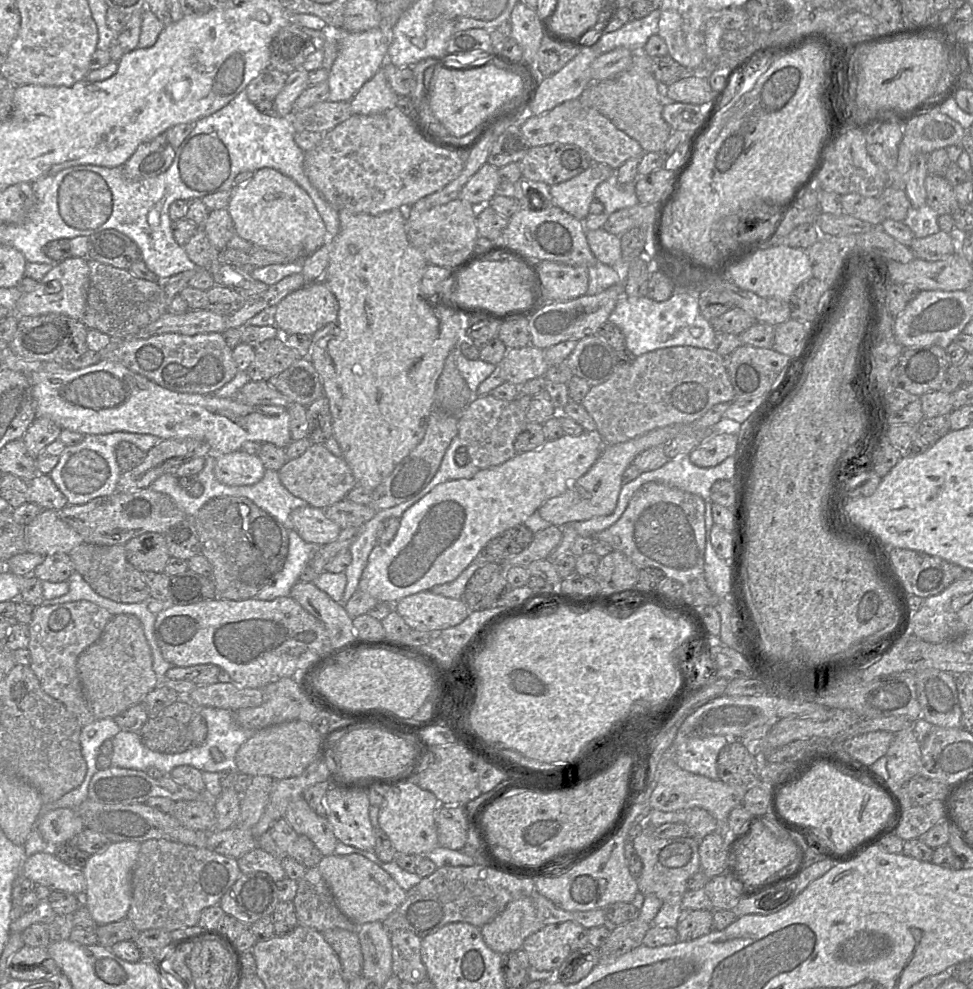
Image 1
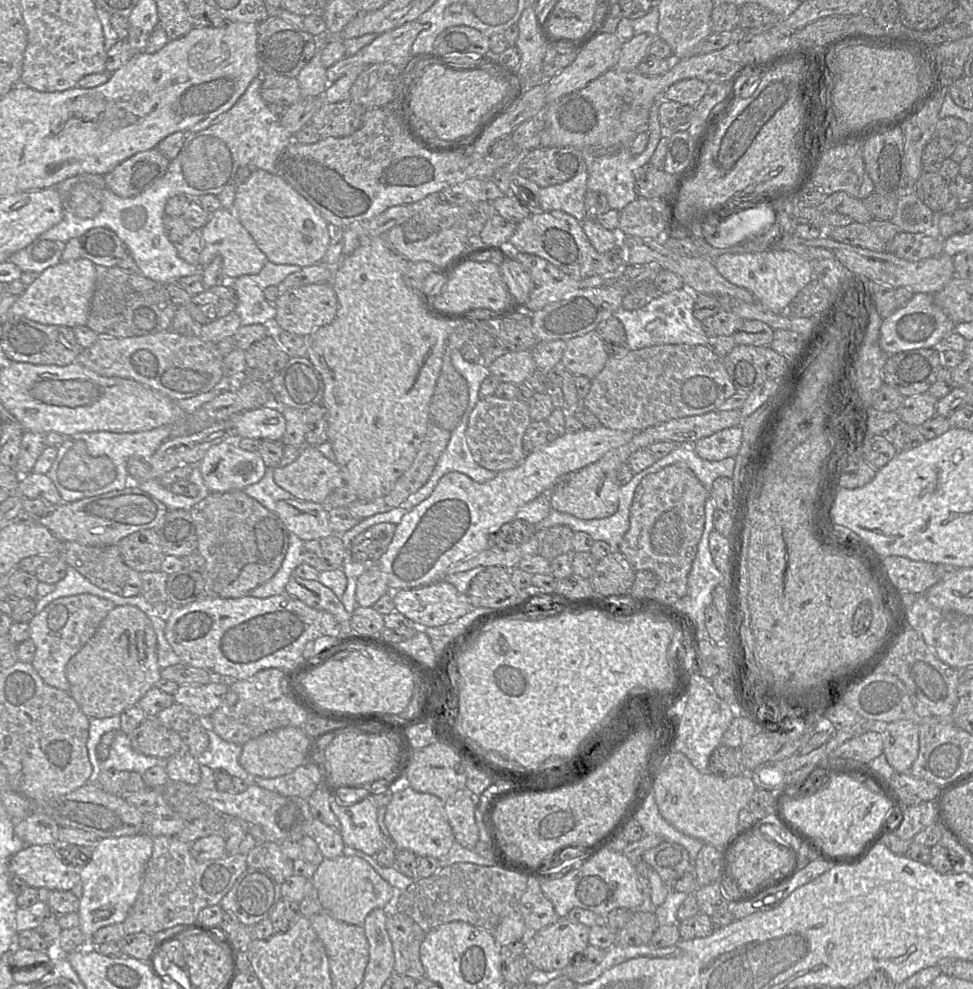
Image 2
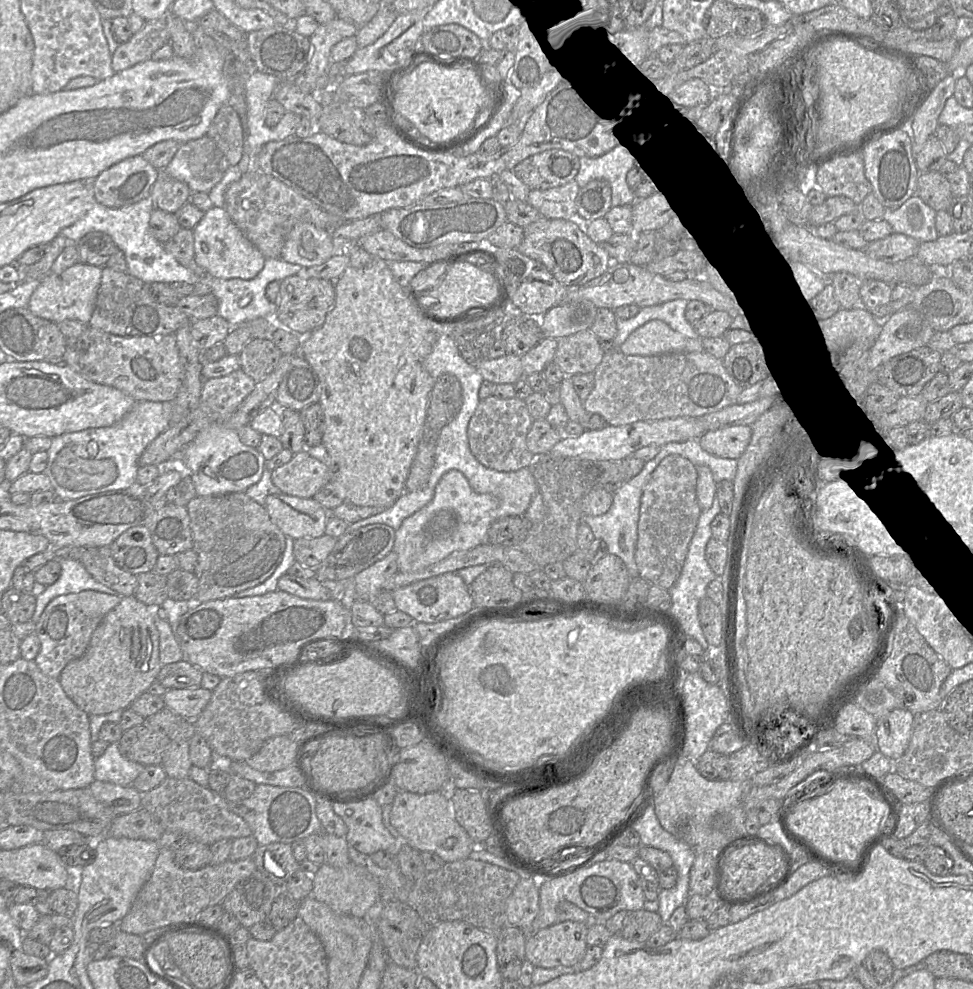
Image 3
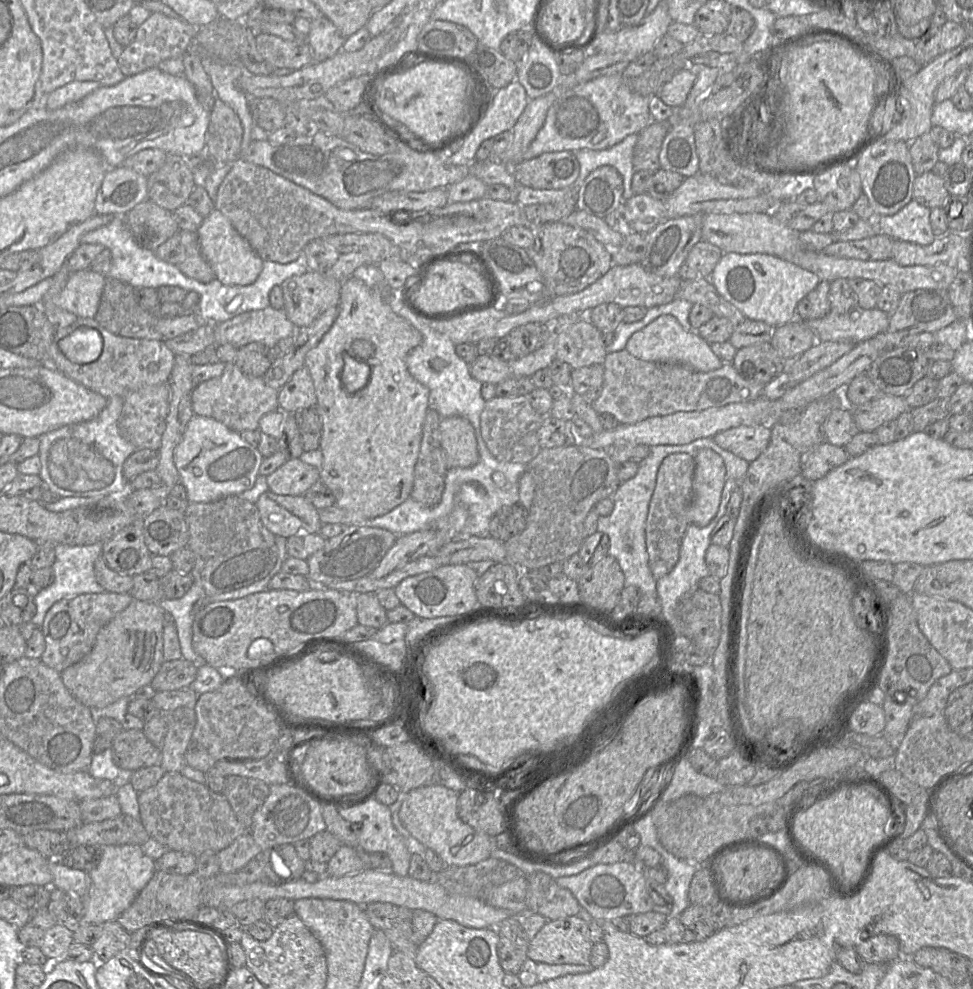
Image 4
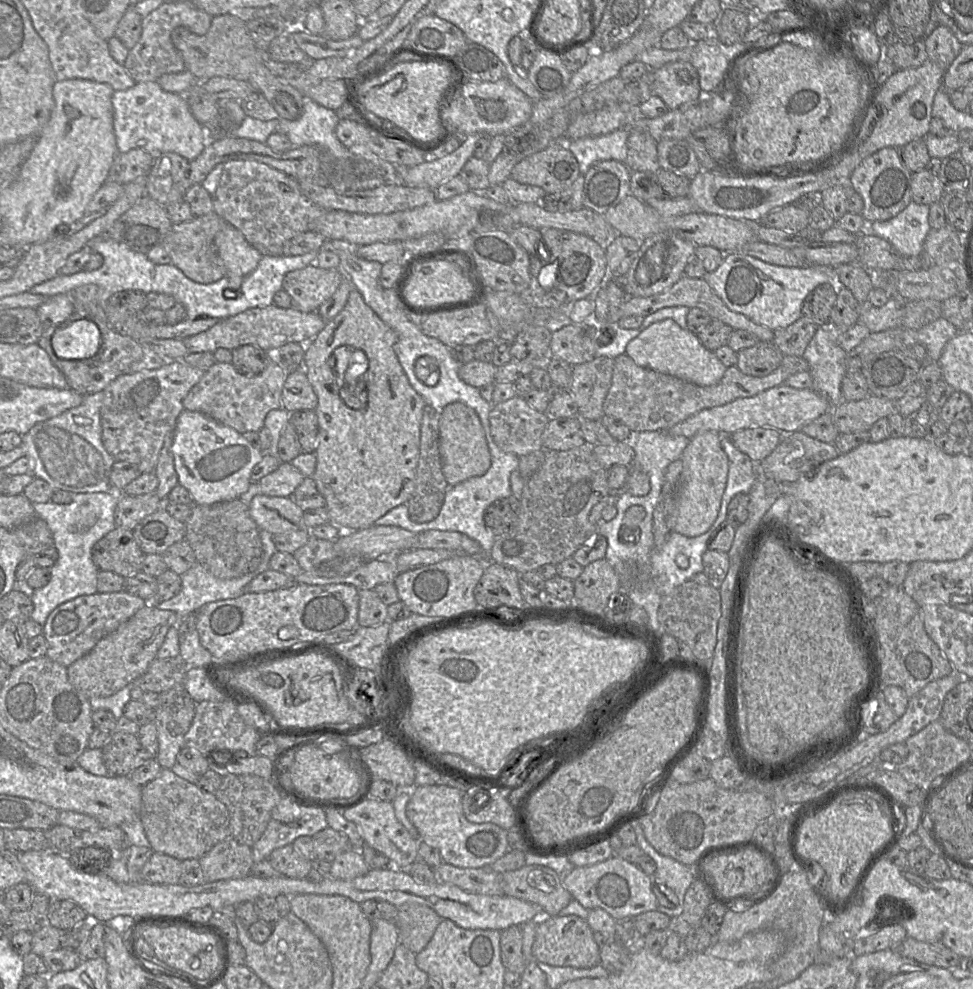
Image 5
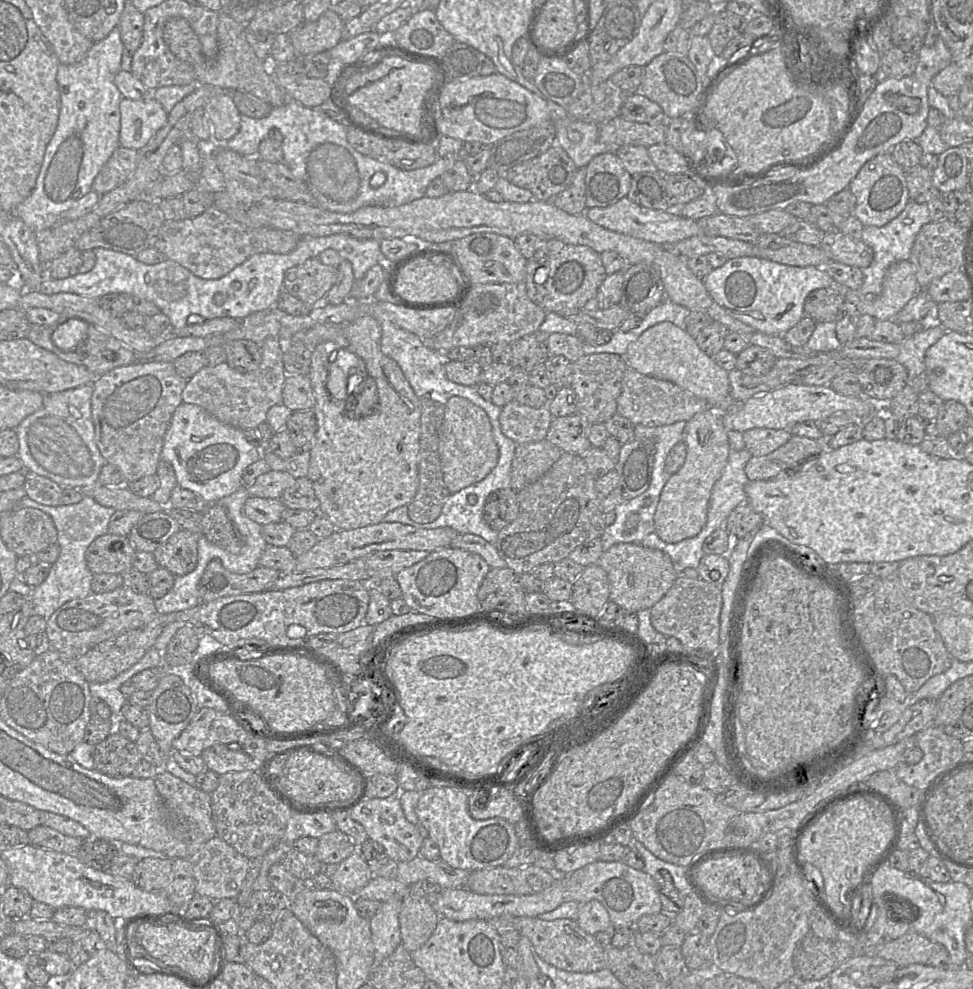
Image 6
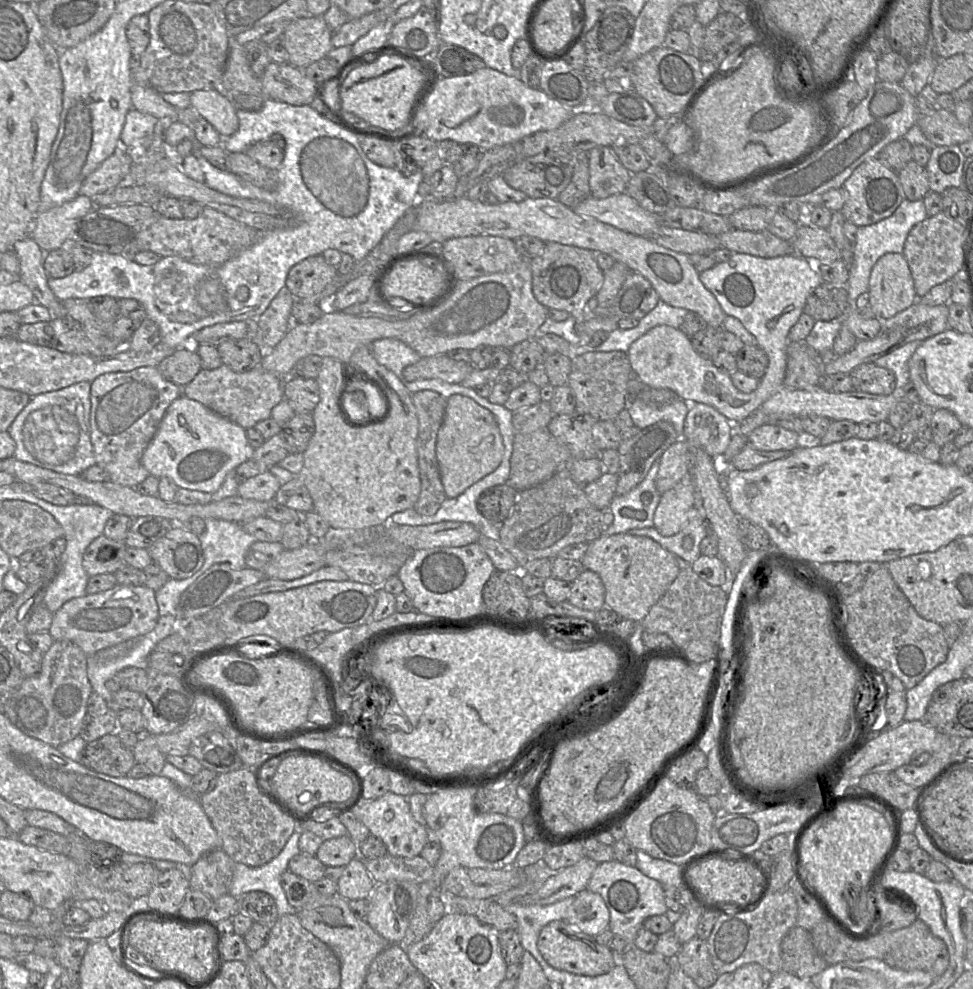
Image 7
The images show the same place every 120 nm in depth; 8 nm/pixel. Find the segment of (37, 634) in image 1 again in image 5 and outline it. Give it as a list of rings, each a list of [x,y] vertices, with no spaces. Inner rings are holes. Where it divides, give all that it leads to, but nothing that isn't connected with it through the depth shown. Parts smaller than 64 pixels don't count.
[[[125,589],[119,592],[78,596],[56,607],[43,625],[42,635],[47,642],[46,656],[69,667],[88,654],[105,636],[117,630],[149,601],[134,596]]]

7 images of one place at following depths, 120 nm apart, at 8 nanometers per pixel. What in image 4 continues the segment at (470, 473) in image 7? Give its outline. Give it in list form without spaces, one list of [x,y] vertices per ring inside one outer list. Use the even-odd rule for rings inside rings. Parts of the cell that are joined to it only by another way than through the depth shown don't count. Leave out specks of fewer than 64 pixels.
[[[459,416],[442,418],[439,432],[447,470],[468,468],[478,463],[477,439],[467,419]]]

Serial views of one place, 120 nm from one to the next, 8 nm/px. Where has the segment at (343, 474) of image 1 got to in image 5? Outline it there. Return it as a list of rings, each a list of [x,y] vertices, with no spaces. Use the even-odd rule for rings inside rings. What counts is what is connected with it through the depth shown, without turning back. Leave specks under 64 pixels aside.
[[[281,462],[279,467],[261,478],[261,494],[275,497],[289,497],[301,484],[305,476],[290,462]]]

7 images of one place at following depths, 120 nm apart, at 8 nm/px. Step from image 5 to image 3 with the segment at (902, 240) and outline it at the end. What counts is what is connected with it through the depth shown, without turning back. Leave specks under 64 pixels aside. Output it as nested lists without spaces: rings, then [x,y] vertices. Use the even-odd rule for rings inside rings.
[[[913,195],[898,208],[886,209],[883,219],[891,225],[894,233],[928,242],[939,237],[935,229],[935,213],[919,196]]]

